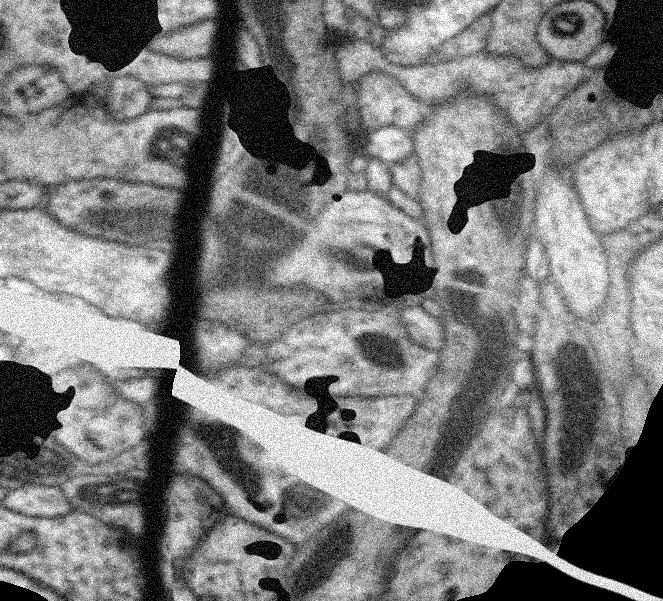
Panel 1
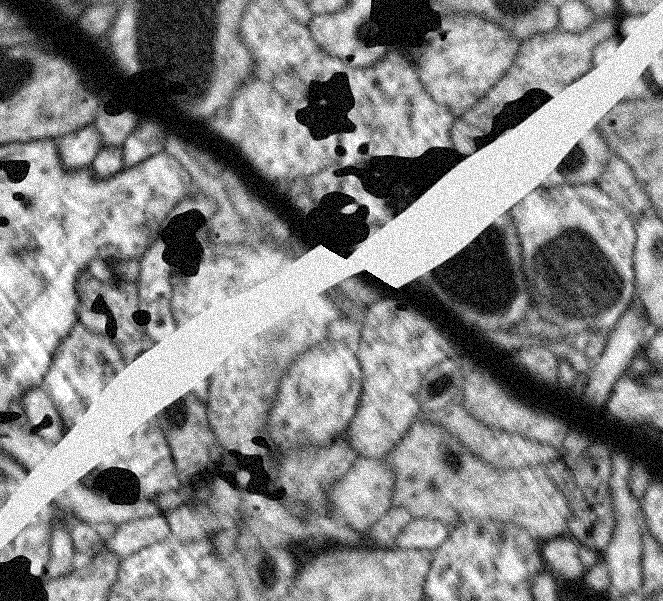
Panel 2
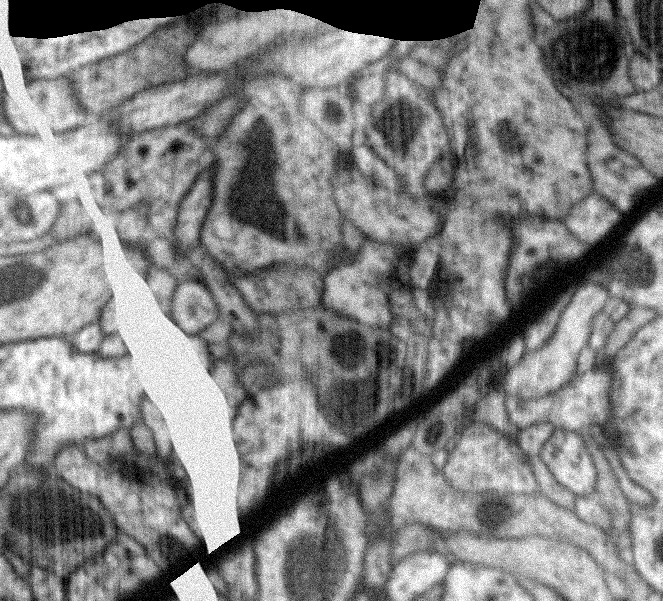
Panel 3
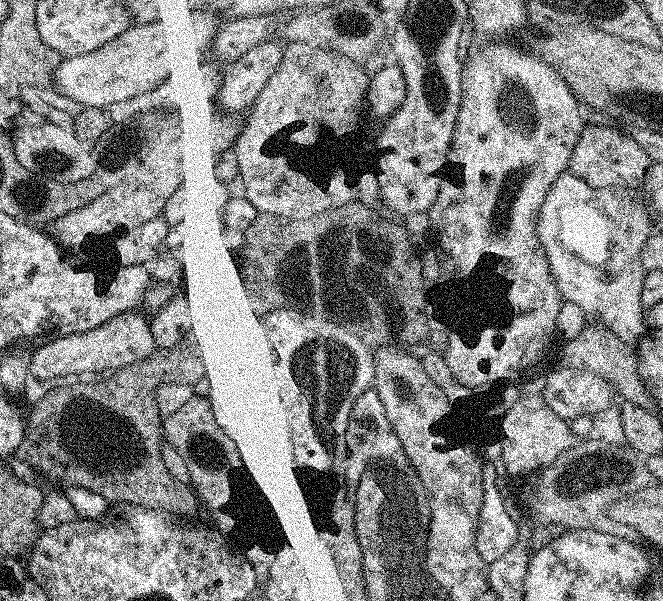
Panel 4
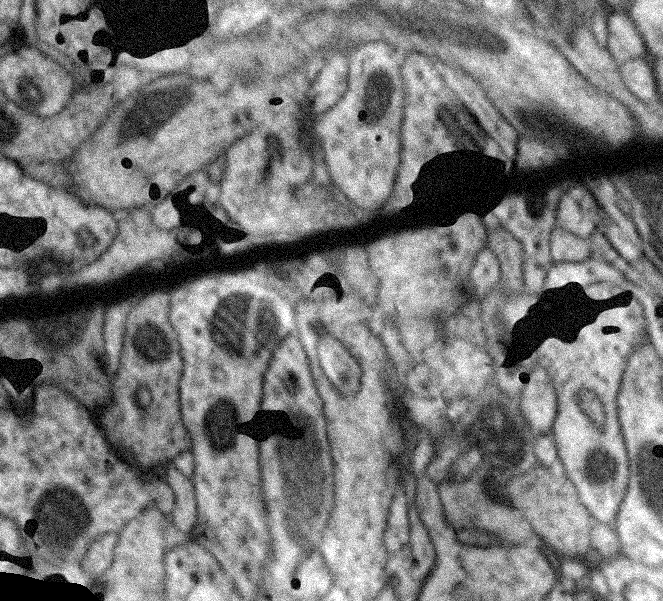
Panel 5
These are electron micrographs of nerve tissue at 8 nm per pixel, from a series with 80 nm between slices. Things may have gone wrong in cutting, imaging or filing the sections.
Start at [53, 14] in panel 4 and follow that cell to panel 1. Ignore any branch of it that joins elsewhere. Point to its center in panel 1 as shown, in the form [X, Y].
[618, 183]

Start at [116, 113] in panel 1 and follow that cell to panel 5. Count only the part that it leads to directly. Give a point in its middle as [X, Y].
[52, 470]

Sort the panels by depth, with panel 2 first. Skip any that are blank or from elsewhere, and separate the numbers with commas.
2, 3, 4, 5, 1

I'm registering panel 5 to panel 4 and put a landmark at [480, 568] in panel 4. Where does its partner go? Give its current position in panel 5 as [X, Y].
[380, 564]

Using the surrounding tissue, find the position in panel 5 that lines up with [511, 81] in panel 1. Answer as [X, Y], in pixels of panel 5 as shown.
[91, 124]

